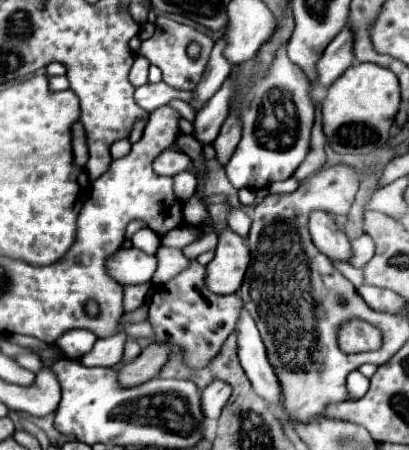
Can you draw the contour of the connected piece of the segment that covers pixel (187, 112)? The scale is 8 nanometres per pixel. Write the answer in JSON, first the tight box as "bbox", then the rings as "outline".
{"bbox":[169,100,195,122],"outline":[[[171,100],[169,106],[173,106],[173,108],[175,108],[183,118],[187,118],[189,122],[195,120],[195,112],[193,112],[193,108],[191,108],[187,102],[183,102],[183,100]]]}

